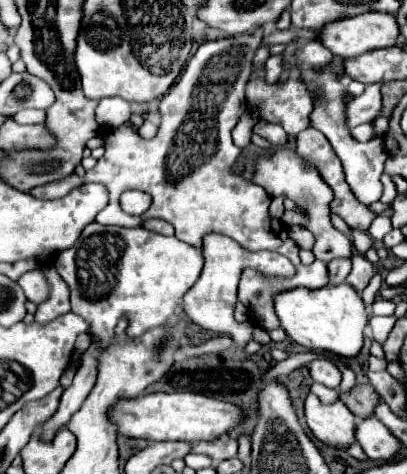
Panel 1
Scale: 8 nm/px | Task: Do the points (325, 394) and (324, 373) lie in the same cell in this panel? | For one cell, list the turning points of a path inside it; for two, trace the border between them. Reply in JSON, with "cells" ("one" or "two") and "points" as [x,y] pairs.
{"cells":"two","points":[[313,381],[323,384],[328,388],[338,390]]}

